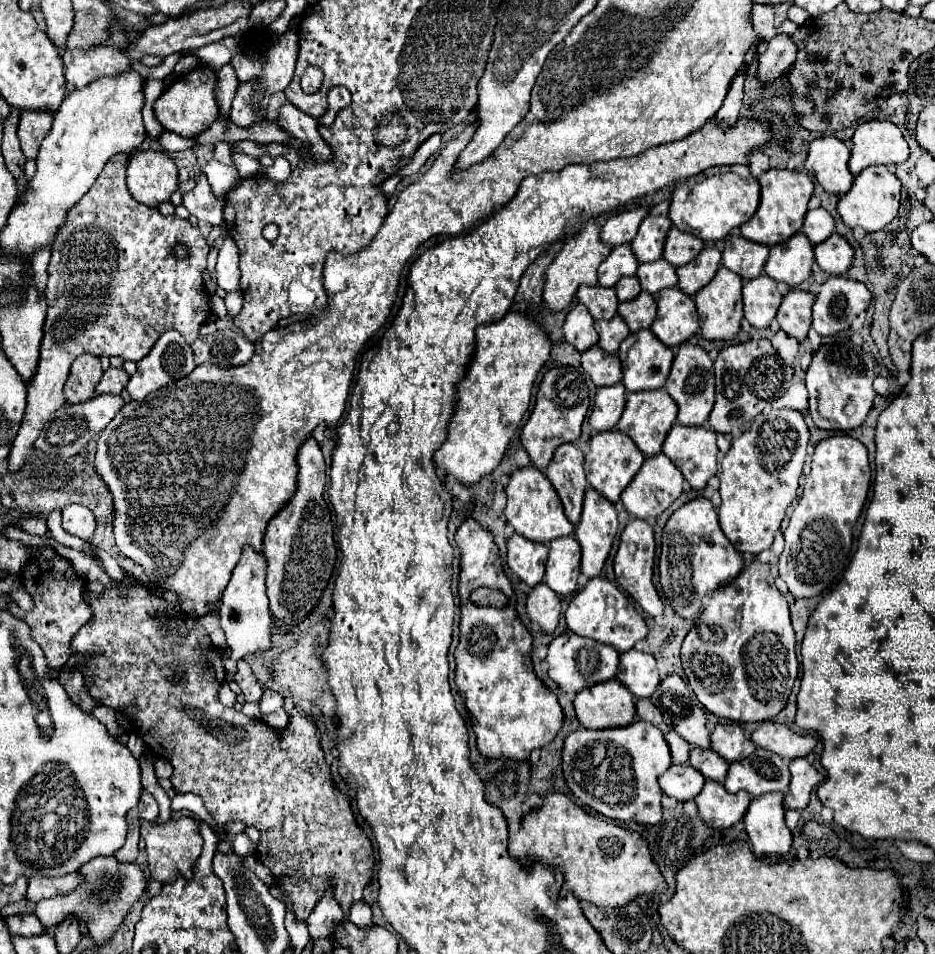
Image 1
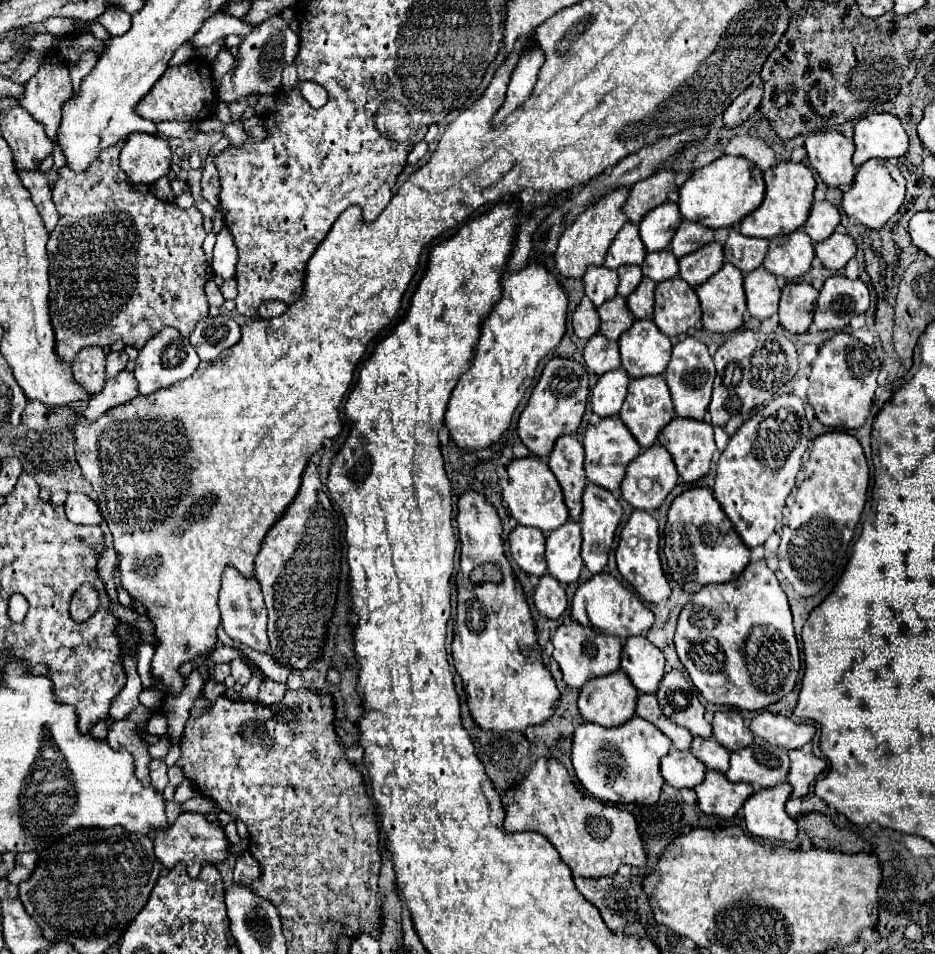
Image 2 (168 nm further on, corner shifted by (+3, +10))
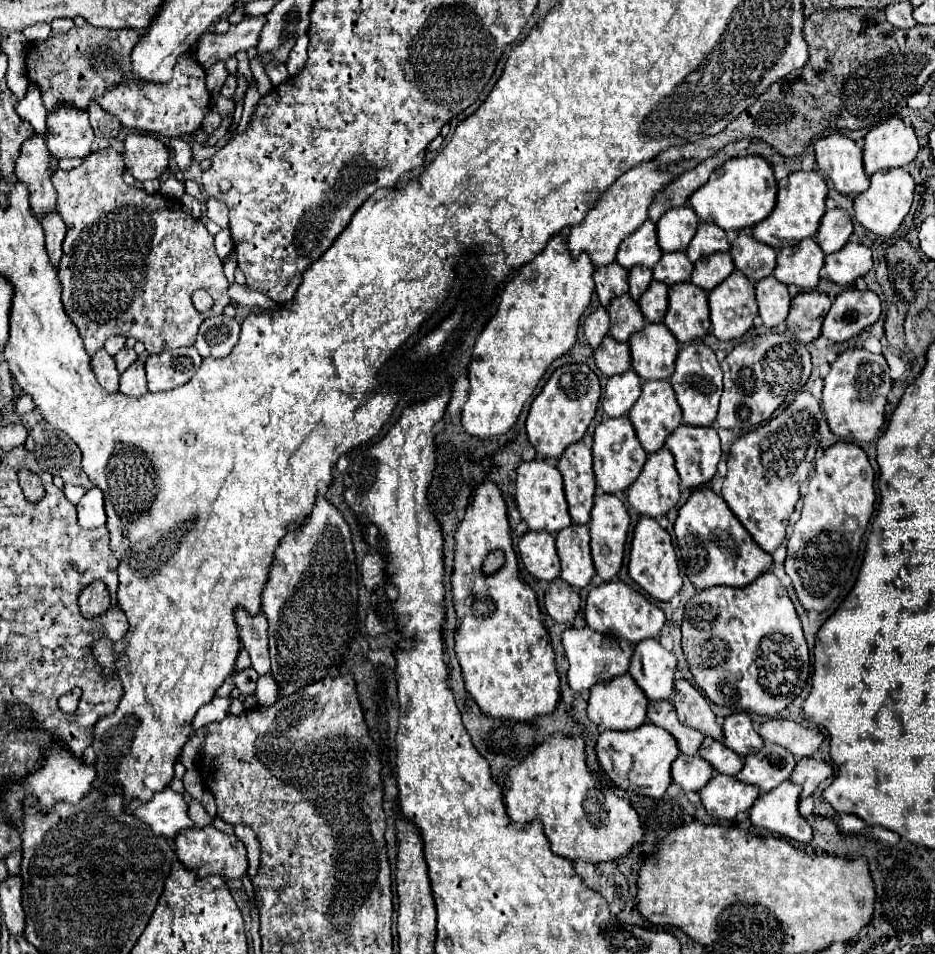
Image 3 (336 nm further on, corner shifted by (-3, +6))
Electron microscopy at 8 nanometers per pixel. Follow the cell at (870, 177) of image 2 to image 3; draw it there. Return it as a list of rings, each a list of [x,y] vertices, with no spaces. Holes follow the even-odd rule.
[[[907,169],[877,171],[871,177],[871,187],[867,191],[855,195],[855,199],[853,199],[855,219],[875,235],[893,235],[911,209],[913,193],[915,193],[915,181]]]

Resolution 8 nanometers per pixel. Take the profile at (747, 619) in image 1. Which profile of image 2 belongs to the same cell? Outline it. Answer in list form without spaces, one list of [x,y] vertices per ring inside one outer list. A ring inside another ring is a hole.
[[[765,561],[749,563],[741,577],[733,579],[731,583],[711,583],[701,587],[679,615],[675,649],[693,685],[709,703],[747,711],[759,711],[783,699],[795,687],[801,667],[787,595],[779,587],[775,573],[765,565]]]

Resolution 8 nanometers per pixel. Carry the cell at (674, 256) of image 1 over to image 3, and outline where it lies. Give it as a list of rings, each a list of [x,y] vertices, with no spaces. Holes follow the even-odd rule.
[[[701,223],[697,229],[697,235],[693,237],[691,245],[687,247],[689,259],[695,263],[699,257],[707,257],[707,255],[717,253],[717,251],[729,251],[727,233],[717,225]]]

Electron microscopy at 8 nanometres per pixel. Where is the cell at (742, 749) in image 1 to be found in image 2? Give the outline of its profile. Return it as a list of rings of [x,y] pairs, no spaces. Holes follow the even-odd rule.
[[[717,711],[713,719],[713,737],[729,751],[747,747],[753,741],[751,729],[745,727],[743,717],[735,711]]]

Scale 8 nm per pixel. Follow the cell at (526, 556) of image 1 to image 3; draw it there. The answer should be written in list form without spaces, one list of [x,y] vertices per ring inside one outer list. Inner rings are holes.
[[[527,531],[519,539],[519,555],[525,569],[543,581],[559,577],[559,557],[555,551],[555,539],[547,531]]]

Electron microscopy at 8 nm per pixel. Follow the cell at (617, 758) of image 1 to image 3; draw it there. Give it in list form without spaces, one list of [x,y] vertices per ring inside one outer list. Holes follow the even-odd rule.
[[[643,723],[633,731],[603,731],[597,739],[597,757],[605,773],[625,791],[649,795],[653,799],[663,797],[671,785],[671,763],[677,759],[679,747],[675,737],[651,723]]]

